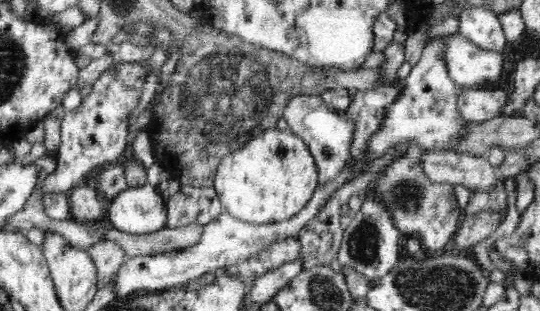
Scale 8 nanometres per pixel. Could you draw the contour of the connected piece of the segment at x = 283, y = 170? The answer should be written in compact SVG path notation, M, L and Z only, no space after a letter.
M289 128L279 130L266 129L258 136L246 142L241 149L224 157L217 168L214 186L221 201L221 207L230 215L248 224L278 224L292 219L309 205L318 185L318 171L306 142Z

